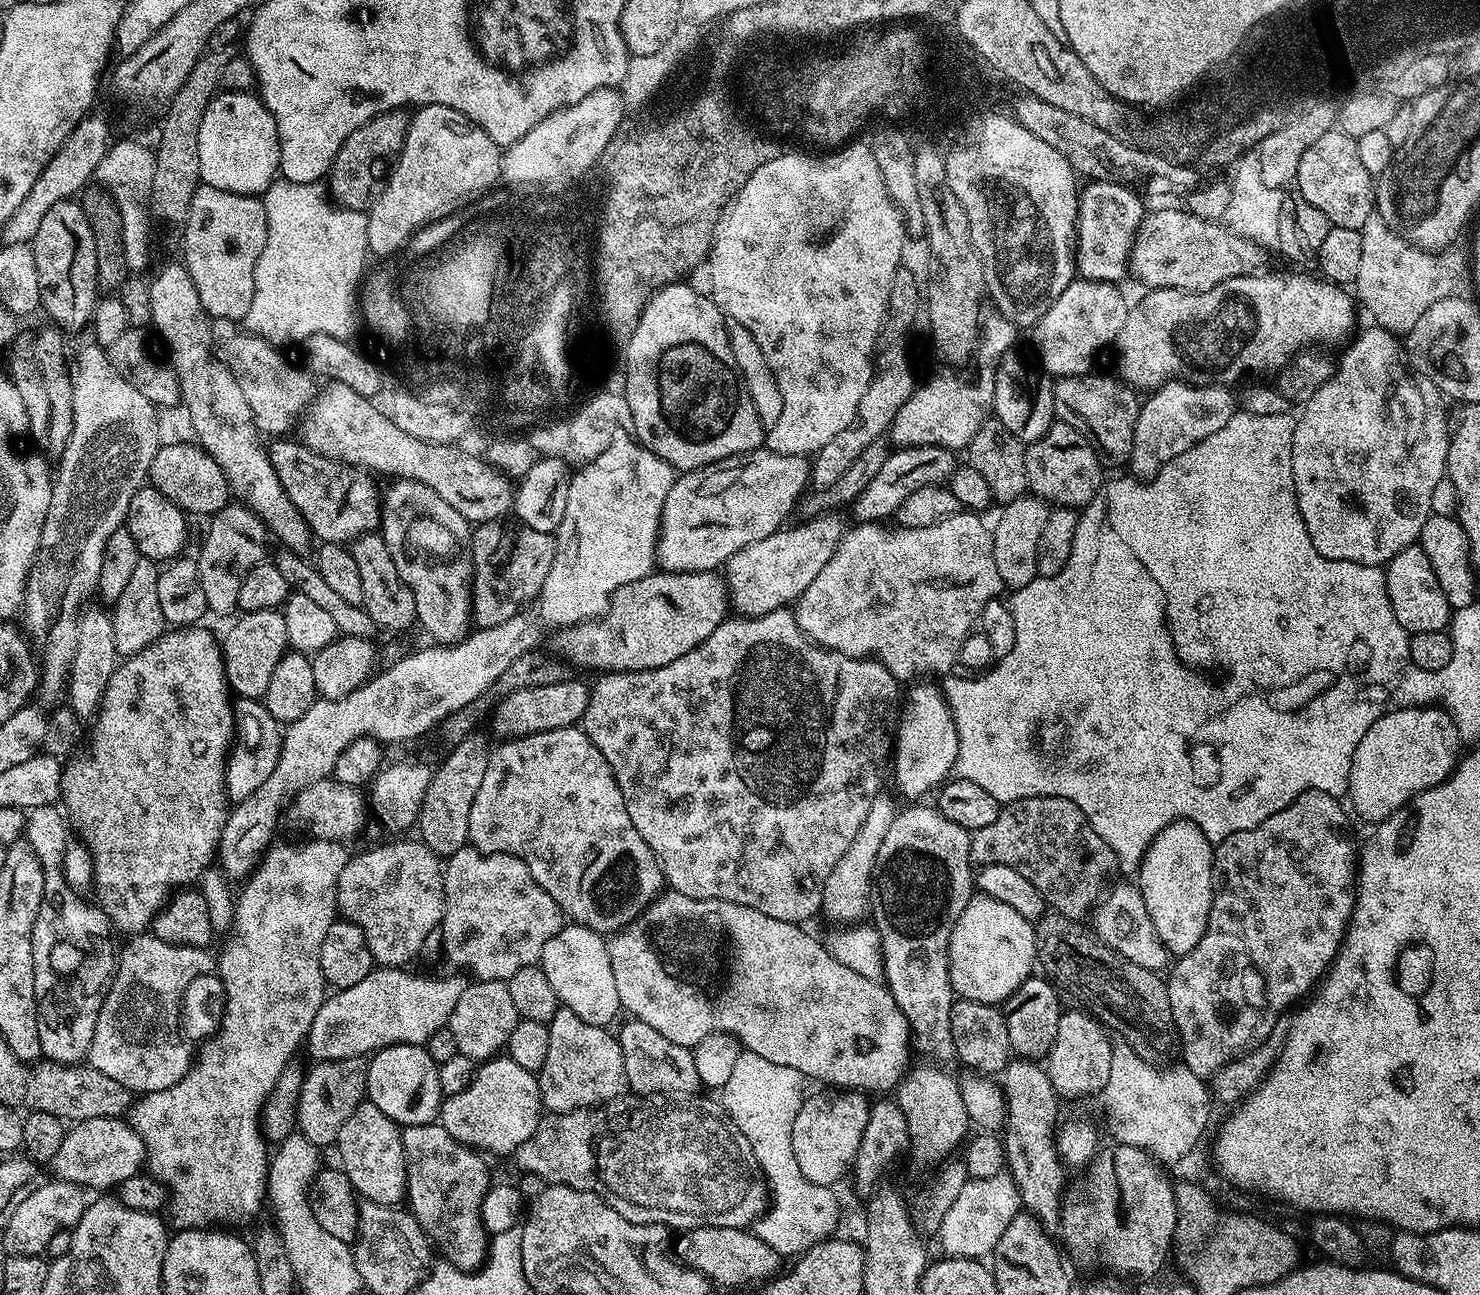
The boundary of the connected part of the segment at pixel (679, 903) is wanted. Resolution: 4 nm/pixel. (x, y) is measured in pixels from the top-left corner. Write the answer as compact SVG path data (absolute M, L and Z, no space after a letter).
M664 890L664 891L661 891L661 893L660 893L660 895L659 895L659 896L657 896L657 897L656 897L656 899L655 899L655 900L653 900L653 901L652 901L652 905L651 905L651 906L649 906L649 907L648 907L648 908L647 908L647 910L645 910L645 911L644 911L644 912L643 912L643 913L642 913L642 915L641 915L641 916L639 916L639 917L638 917L638 918L634 918L634 922L630 922L630 923L629 923L629 924L628 924L628 925L627 925L627 926L626 926L626 927L625 927L625 928L622 928L622 929L620 929L620 931L619 931L619 932L614 932L614 933L611 933L611 936L610 936L610 939L609 939L609 940L608 940L608 941L607 941L607 945L608 945L608 952L609 952L609 958L610 958L610 969L611 969L611 970L612 970L612 971L613 971L613 984L614 984L614 990L615 990L615 991L616 991L616 994L615 994L615 999L616 999L616 1000L617 1000L617 1001L618 1001L618 1004L619 1004L619 1007L620 1007L620 1008L621 1008L621 1009L622 1009L622 1007L624 1007L624 1008L625 1008L625 1010L626 1010L626 1011L628 1011L628 1013L627 1013L627 1015L628 1015L628 1016L629 1016L629 1017L632 1017L632 1018L635 1018L635 1019L638 1019L638 1020L641 1020L641 1021L642 1021L642 1022L646 1022L646 1026L654 1026L654 1030L658 1030L658 1034L662 1034L662 1038L670 1038L670 1042L674 1042L674 1043L675 1043L675 1044L677 1044L677 1045L678 1045L678 1046L682 1046L682 1047L683 1047L683 1048L691 1048L691 1049L695 1049L695 1047L696 1047L696 1044L697 1044L697 1043L698 1043L698 1042L702 1042L702 1038L706 1038L706 1037L707 1037L707 1036L709 1036L709 1035L710 1035L710 1034L714 1034L714 1033L715 1033L715 1032L725 1032L725 1033L726 1033L726 1035L727 1035L727 1036L732 1036L732 1037L734 1037L734 1039L736 1039L736 1040L737 1040L737 1041L738 1041L738 1042L739 1042L739 1043L740 1043L740 1046L741 1046L741 1049L744 1049L744 1050L747 1050L747 1051L750 1051L750 1052L753 1052L753 1053L754 1053L754 1054L758 1054L758 1058L766 1058L766 1062L778 1062L778 1066L790 1066L790 1067L791 1067L791 1068L793 1068L793 1069L794 1069L794 1070L798 1070L798 1071L799 1071L799 1072L800 1072L800 1073L801 1073L801 1074L802 1074L802 1075L804 1075L804 1077L806 1077L806 1078L807 1078L807 1079L808 1079L808 1080L809 1080L809 1081L812 1081L812 1080L821 1080L821 1082L822 1082L822 1083L824 1083L824 1086L831 1086L831 1087L832 1087L832 1088L833 1088L833 1089L836 1089L836 1090L855 1090L855 1091L858 1091L858 1092L861 1092L861 1093L863 1093L863 1094L871 1094L871 1093L870 1093L870 1092L876 1092L876 1093L872 1093L872 1094L884 1094L884 1093L887 1093L887 1092L884 1092L884 1091L886 1091L886 1090L887 1090L887 1088L888 1088L888 1091L889 1091L889 1090L892 1090L892 1089L895 1089L895 1087L896 1087L896 1085L897 1085L897 1084L899 1084L899 1083L900 1083L900 1079L901 1079L901 1078L903 1078L903 1076L904 1076L904 1074L905 1074L905 1072L907 1072L907 1071L908 1071L908 1069L909 1069L909 1067L910 1067L910 1061L908 1061L908 1048L909 1048L909 1052L910 1052L910 1045L911 1045L911 1044L912 1044L912 1043L913 1043L913 1040L914 1040L914 1037L913 1037L913 1035L912 1035L912 1027L911 1027L911 1026L910 1026L910 1025L908 1025L908 1023L907 1023L907 1022L906 1022L906 1014L902 1014L902 1010L901 1010L901 1009L900 1009L900 1007L899 1007L899 1006L898 1006L898 1002L894 1002L894 998L893 998L893 997L892 997L892 996L891 996L891 994L890 994L890 993L888 993L888 989L887 989L887 987L885 987L885 985L884 985L884 984L883 984L883 983L881 983L881 981L879 981L879 980L871 980L871 979L870 979L870 978L862 978L862 974L858 974L858 973L857 973L857 972L856 972L856 971L855 971L855 970L850 970L850 969L849 969L849 968L848 968L848 967L847 967L847 966L842 966L842 962L838 962L838 958L834 958L834 957L833 957L833 956L831 956L831 954L829 954L829 953L828 953L828 949L827 949L827 947L825 947L825 945L824 945L824 944L823 944L823 943L821 943L821 941L820 941L820 944L819 944L819 942L818 942L818 941L816 941L816 940L815 940L815 938L814 938L814 937L812 937L812 936L811 936L811 934L810 934L810 933L808 933L808 932L803 932L803 930L802 930L802 929L803 929L803 927L801 927L801 925L800 925L800 924L791 924L791 923L790 923L790 922L782 922L782 921L781 921L781 920L779 920L779 919L778 919L778 918L770 918L770 914L762 914L762 910L754 910L754 909L753 909L753 908L751 908L751 907L750 907L750 906L738 906L738 902L726 902L726 901L725 901L725 900L707 900L707 899L706 899L706 898L690 898L690 897L689 897L689 896L687 896L687 895L686 895L686 894L678 894L678 893L677 893L677 892L674 892L674 891L671 891L671 890Z

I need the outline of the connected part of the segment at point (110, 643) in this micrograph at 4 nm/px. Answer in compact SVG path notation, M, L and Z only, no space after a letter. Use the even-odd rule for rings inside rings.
M99 603L91 604L81 608L80 615L76 618L76 649L72 659L72 671L68 674L66 685L67 703L82 718L88 715L91 717L99 709L102 694L118 663L111 611Z

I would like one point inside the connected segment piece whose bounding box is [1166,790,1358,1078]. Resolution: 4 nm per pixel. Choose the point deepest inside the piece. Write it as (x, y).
(1282, 895)

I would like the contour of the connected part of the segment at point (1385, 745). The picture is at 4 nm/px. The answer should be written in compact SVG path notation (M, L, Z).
M1443 707L1398 708L1387 712L1362 734L1362 742L1354 750L1346 793L1347 799L1352 799L1351 811L1371 822L1384 820L1419 792L1441 784L1456 768L1460 747L1458 730Z

